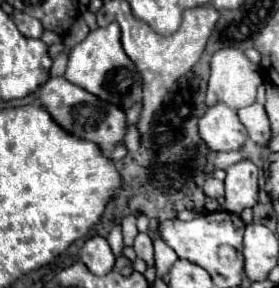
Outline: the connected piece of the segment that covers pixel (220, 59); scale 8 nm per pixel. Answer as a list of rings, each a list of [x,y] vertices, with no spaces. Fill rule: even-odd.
[[[220,48],[210,60],[210,80],[206,104],[224,102],[232,110],[244,108],[256,100],[256,88],[262,82],[260,66],[252,64],[238,48]]]

